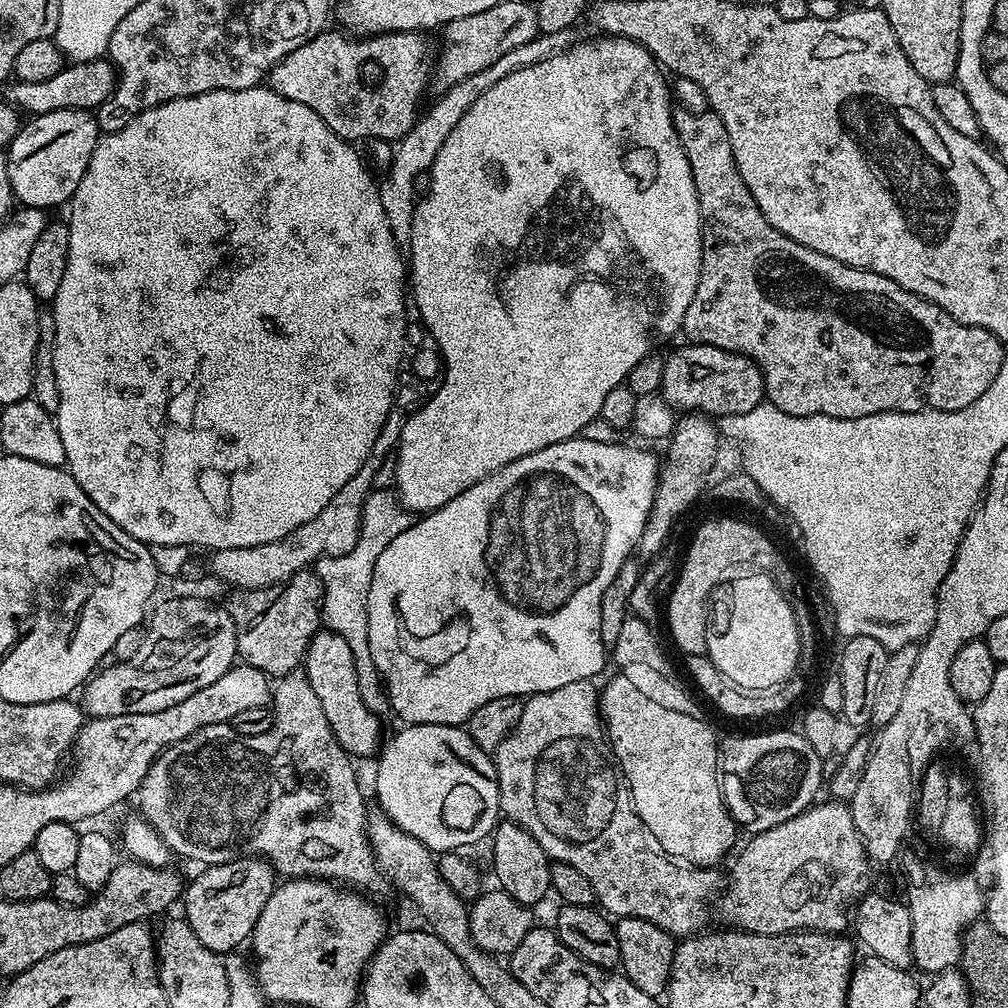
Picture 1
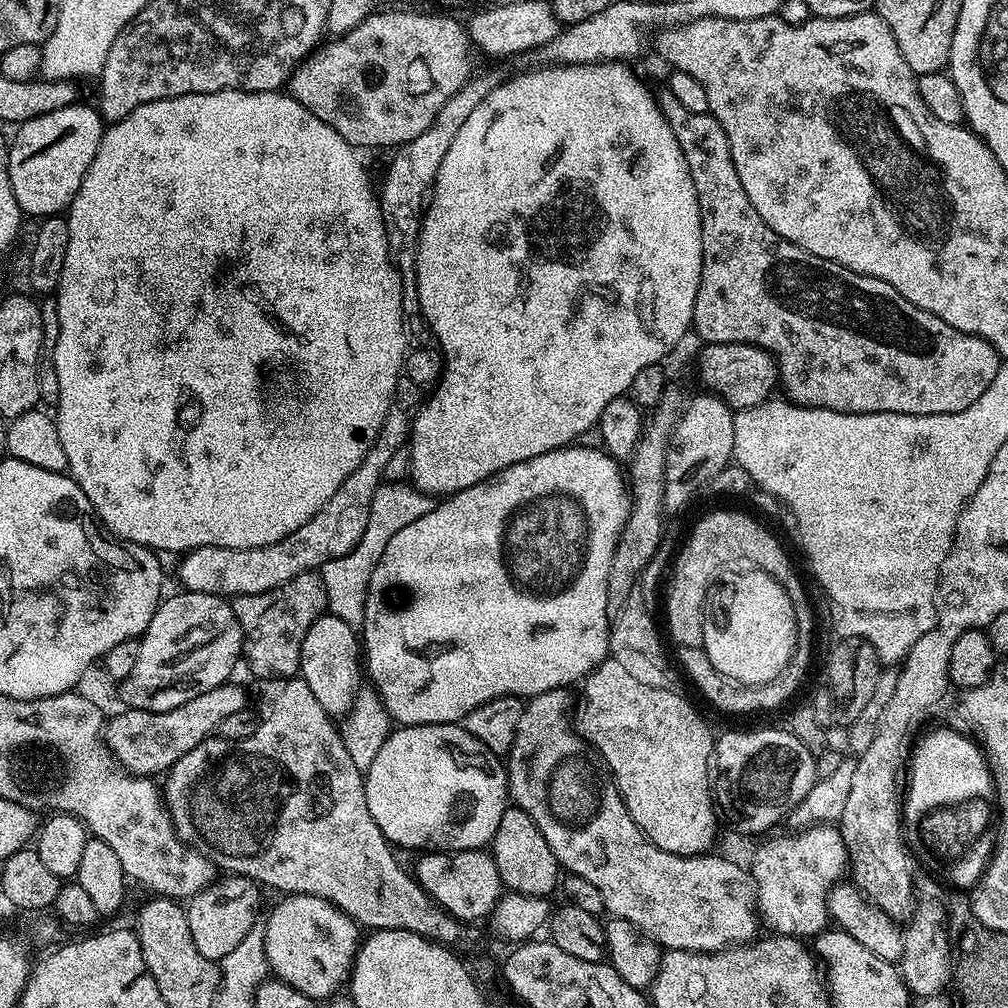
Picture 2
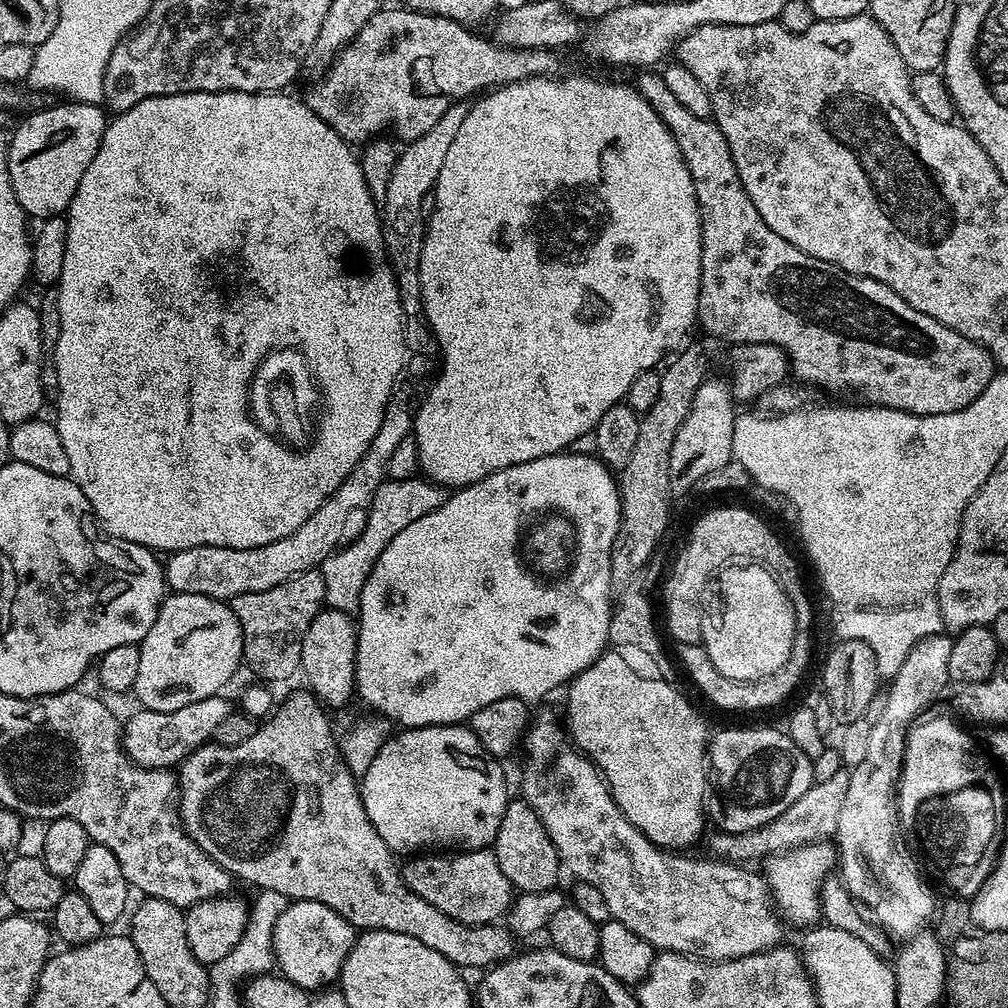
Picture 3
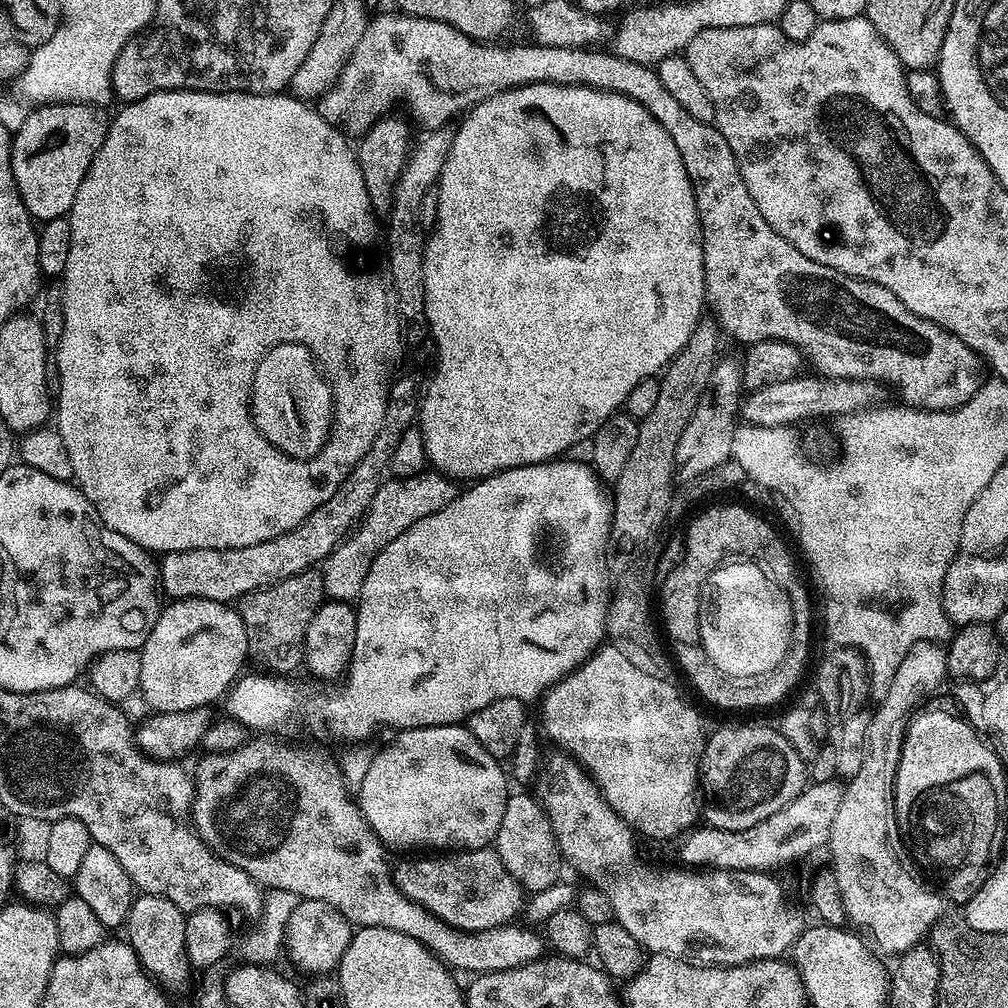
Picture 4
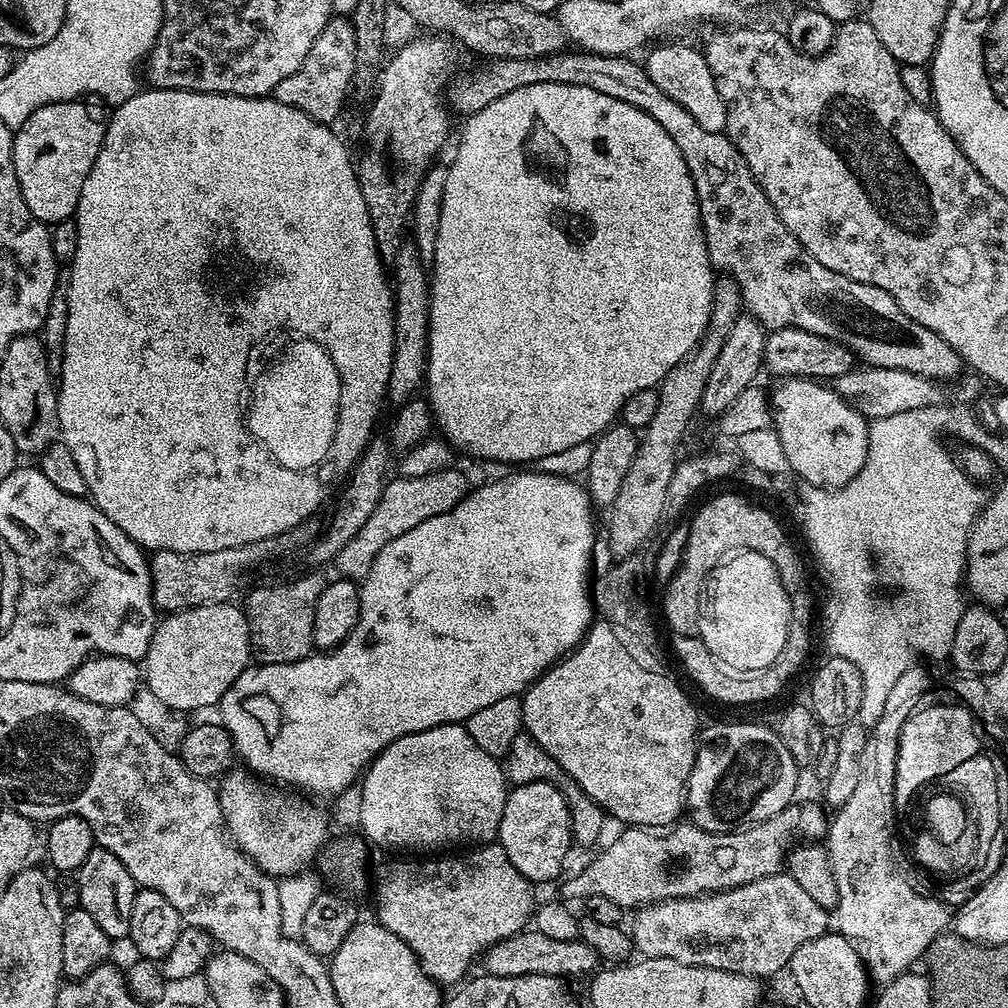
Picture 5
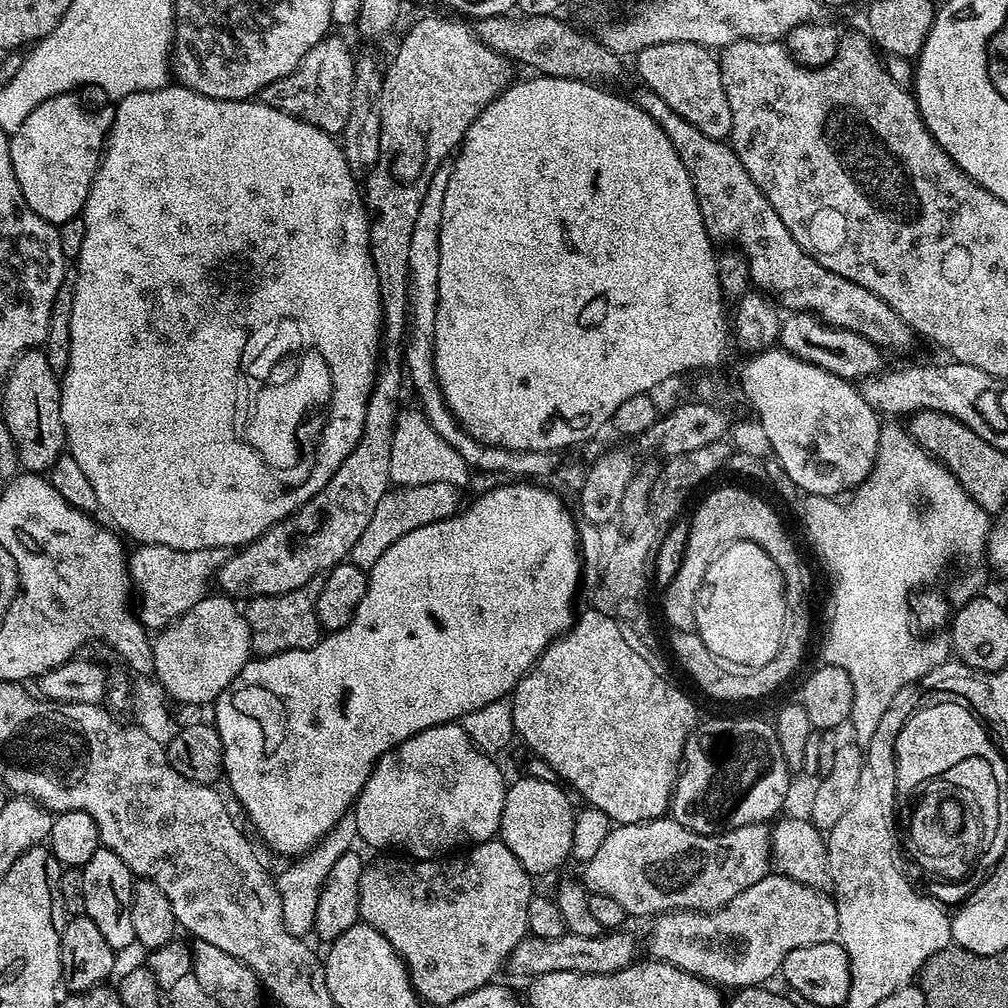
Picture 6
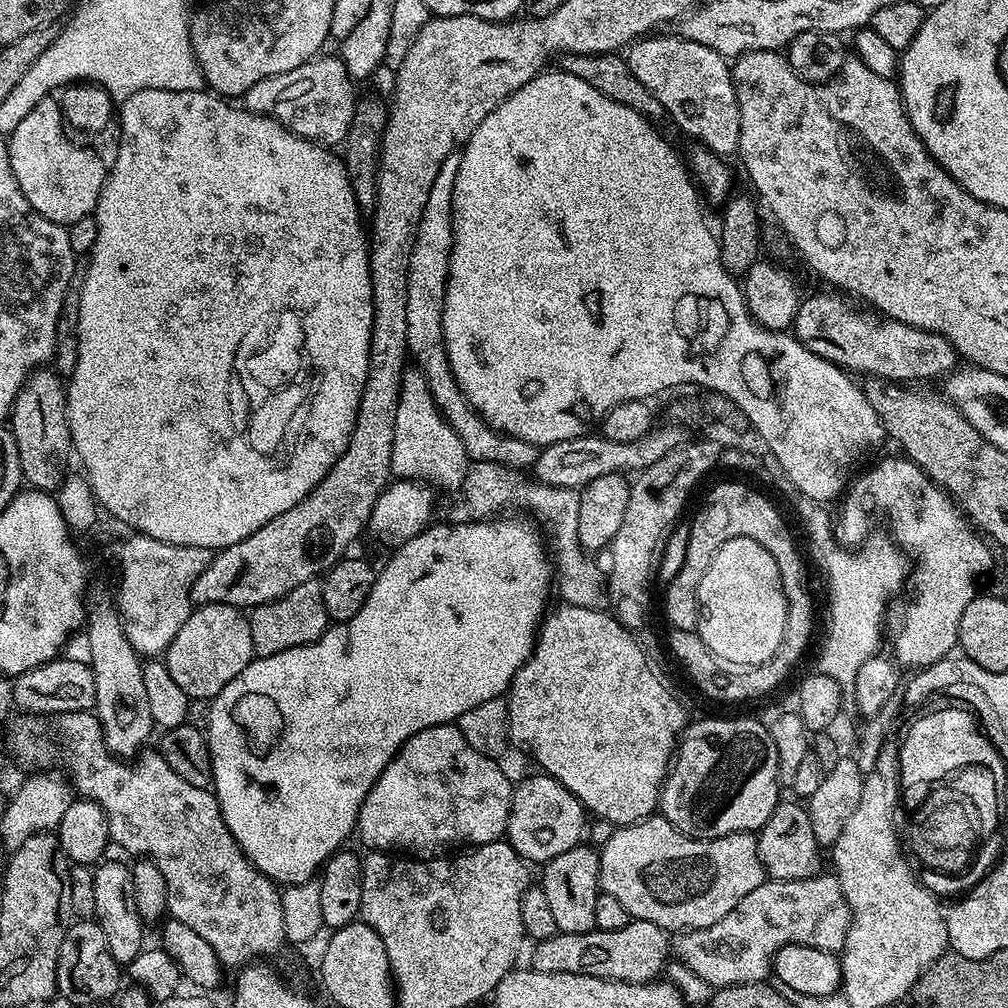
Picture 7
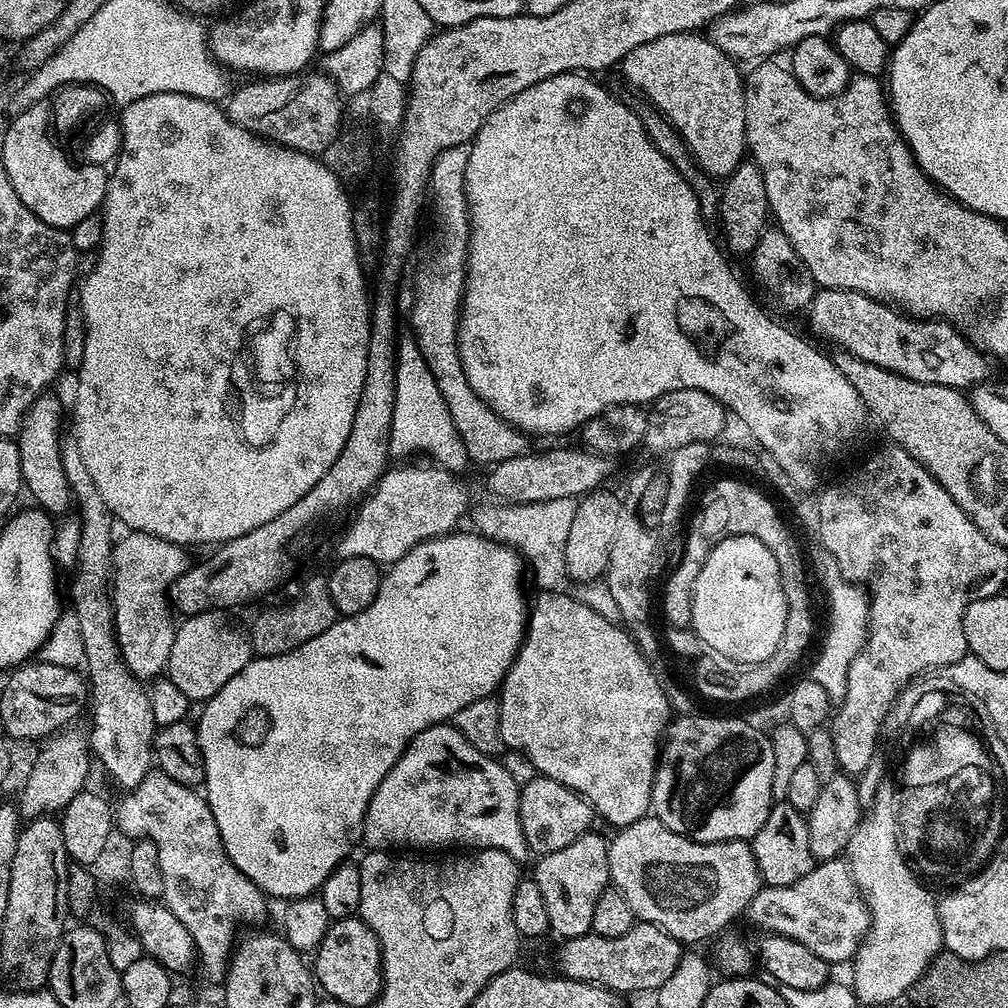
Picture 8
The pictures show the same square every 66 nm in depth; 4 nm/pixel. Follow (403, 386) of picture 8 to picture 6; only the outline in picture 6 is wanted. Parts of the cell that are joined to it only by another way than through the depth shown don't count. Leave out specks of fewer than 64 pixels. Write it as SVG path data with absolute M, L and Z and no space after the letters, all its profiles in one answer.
M419 409L401 411L396 419L393 445L390 452L390 478L397 487L426 485L431 482L449 482L459 488L469 485L472 470L458 450L439 436L425 420Z

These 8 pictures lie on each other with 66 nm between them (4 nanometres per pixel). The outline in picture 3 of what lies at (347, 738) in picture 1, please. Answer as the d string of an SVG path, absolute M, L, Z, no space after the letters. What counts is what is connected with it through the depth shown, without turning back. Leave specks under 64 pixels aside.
M325 607L316 615L314 622L310 622L306 638L302 638L300 659L302 676L308 679L307 687L314 693L316 699L329 709L340 708L348 699L353 699L356 686L357 631L357 621L349 613Z

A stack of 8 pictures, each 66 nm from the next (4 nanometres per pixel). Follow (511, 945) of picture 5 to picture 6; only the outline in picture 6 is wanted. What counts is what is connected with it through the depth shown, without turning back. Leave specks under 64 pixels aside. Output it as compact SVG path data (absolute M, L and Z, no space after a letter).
M608 930L594 938L565 934L562 938L538 938L527 935L508 956L507 971L516 976L531 978L551 972L578 972L580 974L610 974L629 968L637 959L636 944L628 930Z

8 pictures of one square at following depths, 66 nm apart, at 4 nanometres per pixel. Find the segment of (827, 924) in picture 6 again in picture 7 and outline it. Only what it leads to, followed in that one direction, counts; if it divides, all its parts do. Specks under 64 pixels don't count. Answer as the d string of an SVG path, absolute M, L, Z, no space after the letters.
M821 874L805 880L765 879L758 890L750 890L722 922L714 926L685 930L675 937L674 956L690 970L702 978L713 989L729 988L735 984L759 984L769 979L772 972L772 960L782 946L801 944L818 950L839 953L846 942L848 927L852 921L852 911L842 894L842 886L835 875Z

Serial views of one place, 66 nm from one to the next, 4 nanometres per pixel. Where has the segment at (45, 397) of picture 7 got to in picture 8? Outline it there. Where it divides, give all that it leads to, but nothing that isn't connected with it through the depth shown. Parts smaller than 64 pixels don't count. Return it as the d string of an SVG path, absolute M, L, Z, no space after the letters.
M43 394L28 407L18 433L18 458L22 466L23 487L33 496L35 503L53 517L60 518L73 507L72 487L66 482L66 470L62 470L62 439L60 440L60 400L53 394Z

